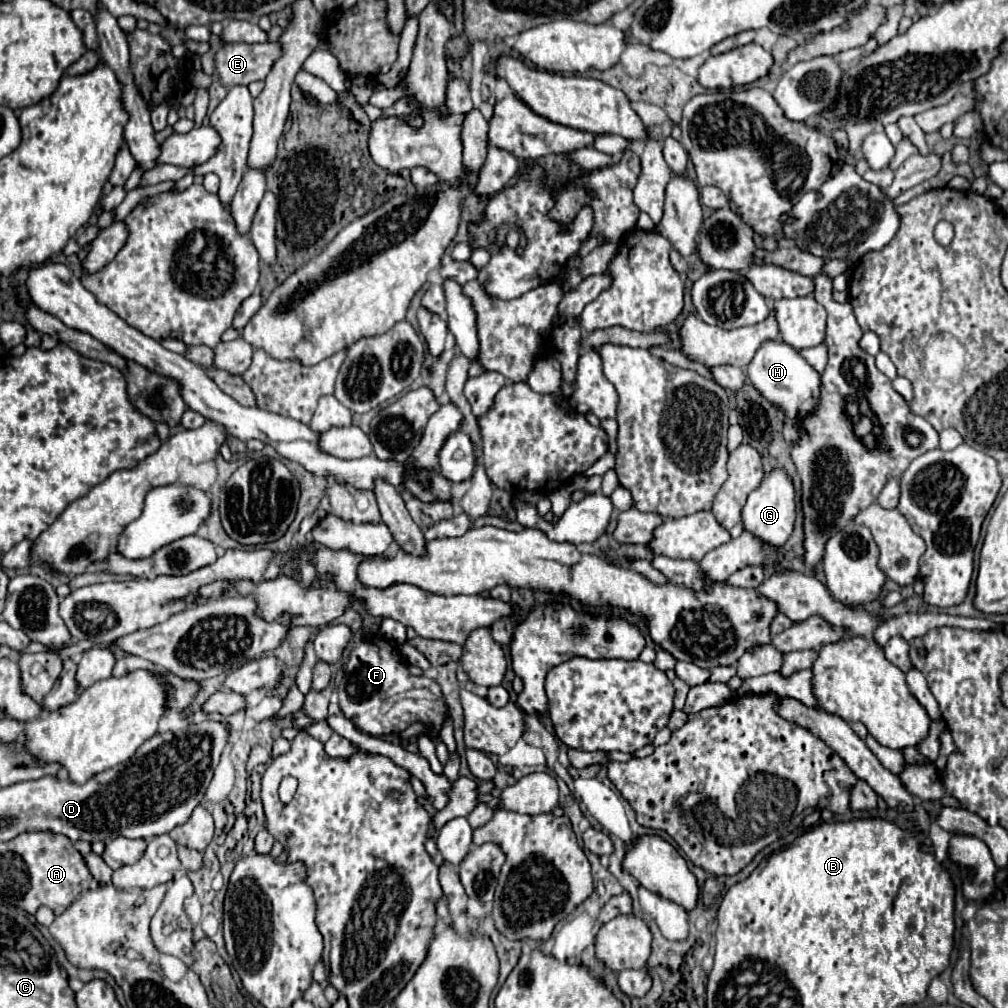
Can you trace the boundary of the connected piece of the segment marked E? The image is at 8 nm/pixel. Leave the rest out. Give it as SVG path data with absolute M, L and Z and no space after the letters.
M223 43L219 51L215 53L215 73L225 89L231 89L235 85L249 85L257 79L265 79L271 71L273 61L281 55L279 43Z

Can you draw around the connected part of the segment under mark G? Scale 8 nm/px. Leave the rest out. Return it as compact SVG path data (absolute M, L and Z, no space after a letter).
M775 469L773 473L765 475L759 489L755 489L741 511L741 523L743 529L751 535L757 535L763 543L769 543L769 547L781 547L793 533L793 521L795 521L795 489L789 479L789 475L783 469Z

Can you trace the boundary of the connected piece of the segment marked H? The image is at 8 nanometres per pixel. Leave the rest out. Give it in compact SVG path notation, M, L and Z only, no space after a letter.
M783 341L763 343L757 355L753 357L753 361L747 365L747 377L765 399L781 407L793 419L803 419L817 405L819 387L821 387L819 373L805 363L805 359L799 355L797 349L785 345Z

